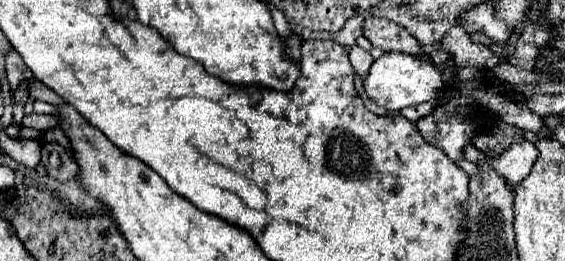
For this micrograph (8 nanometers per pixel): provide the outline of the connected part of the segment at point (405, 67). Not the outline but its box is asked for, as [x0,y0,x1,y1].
[363,52,441,112]

